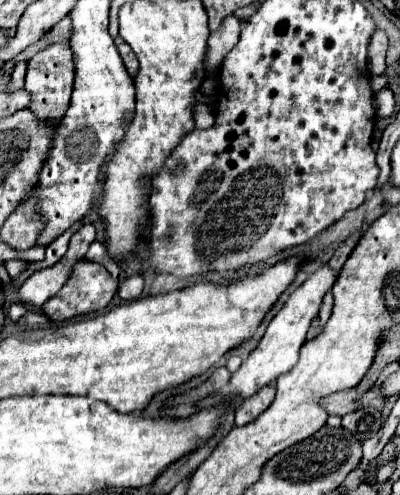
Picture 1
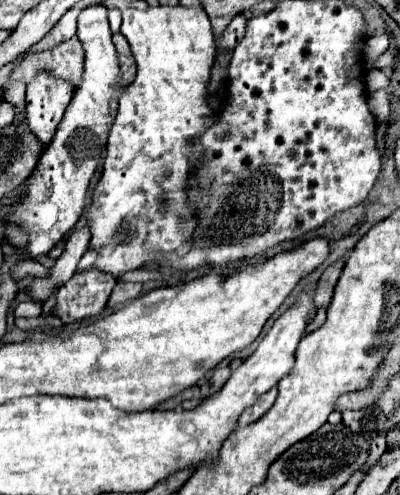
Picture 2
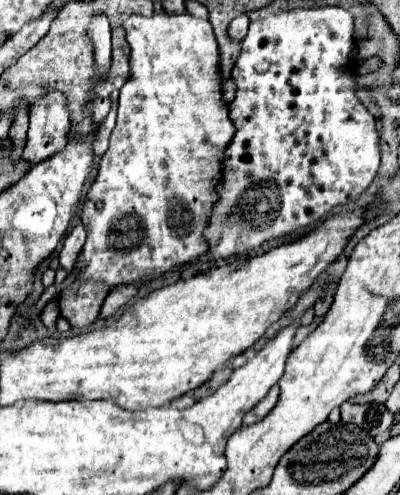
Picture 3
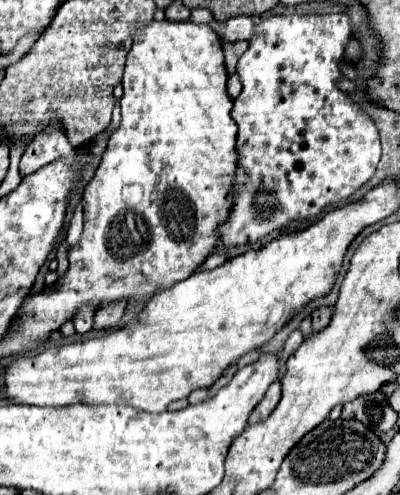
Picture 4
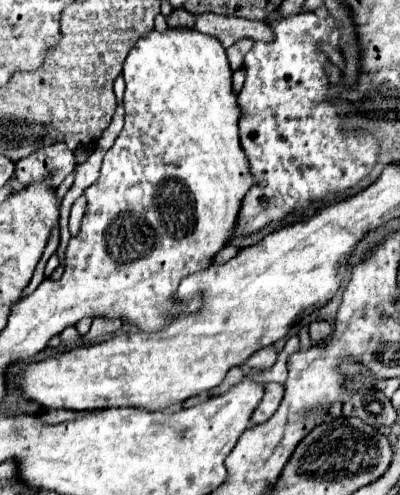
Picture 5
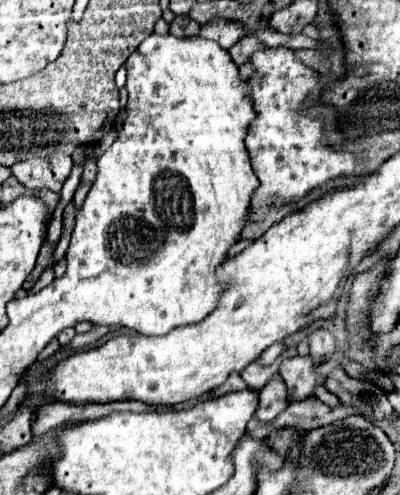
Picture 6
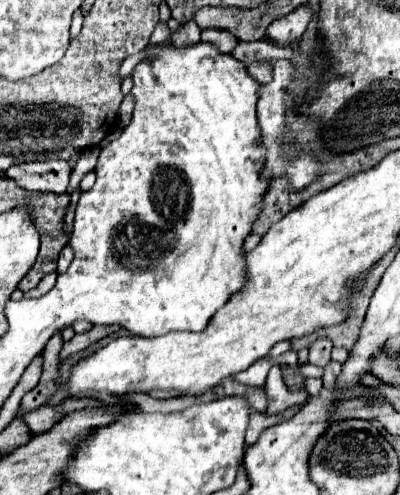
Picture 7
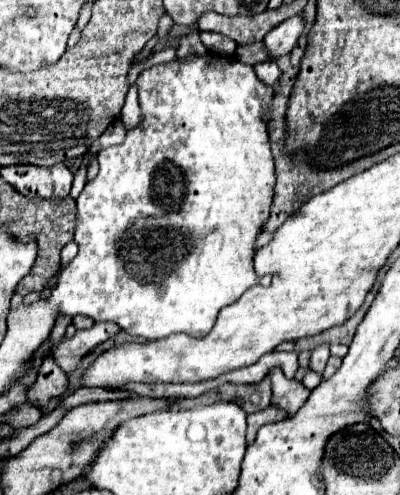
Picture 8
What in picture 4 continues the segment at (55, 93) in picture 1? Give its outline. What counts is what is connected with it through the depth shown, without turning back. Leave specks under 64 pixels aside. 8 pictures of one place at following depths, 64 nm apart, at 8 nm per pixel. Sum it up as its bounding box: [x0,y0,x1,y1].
[20,122,74,176]

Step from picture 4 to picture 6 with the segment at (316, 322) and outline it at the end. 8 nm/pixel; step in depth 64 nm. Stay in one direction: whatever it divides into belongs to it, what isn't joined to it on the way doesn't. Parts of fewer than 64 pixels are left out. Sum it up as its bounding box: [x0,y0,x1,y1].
[310,328,336,362]

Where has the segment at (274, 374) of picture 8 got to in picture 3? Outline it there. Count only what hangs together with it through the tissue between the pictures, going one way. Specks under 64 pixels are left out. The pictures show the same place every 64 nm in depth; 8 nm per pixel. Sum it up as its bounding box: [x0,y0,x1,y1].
[244,386,278,426]

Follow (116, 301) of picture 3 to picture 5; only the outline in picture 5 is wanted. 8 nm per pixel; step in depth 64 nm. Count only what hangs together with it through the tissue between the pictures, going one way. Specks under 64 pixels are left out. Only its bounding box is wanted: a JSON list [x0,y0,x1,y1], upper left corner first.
[82,318,122,340]

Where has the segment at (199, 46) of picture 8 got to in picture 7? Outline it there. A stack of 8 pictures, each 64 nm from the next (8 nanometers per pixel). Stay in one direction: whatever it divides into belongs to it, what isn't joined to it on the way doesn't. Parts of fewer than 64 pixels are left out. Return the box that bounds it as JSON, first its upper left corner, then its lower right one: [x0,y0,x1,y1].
[172,20,200,46]

